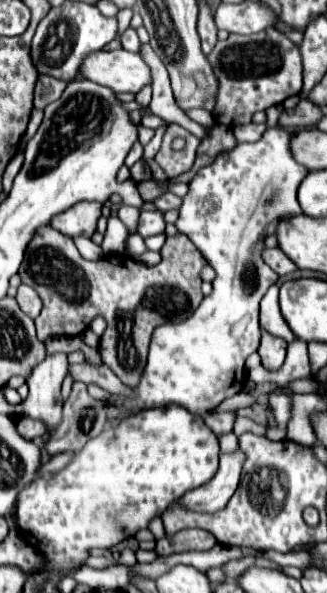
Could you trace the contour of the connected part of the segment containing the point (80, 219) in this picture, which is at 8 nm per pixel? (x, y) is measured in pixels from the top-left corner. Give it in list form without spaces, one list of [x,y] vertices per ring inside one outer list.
[[[78,203],[62,213],[56,213],[50,225],[66,237],[80,237],[80,235],[92,237],[100,213],[102,203]]]

